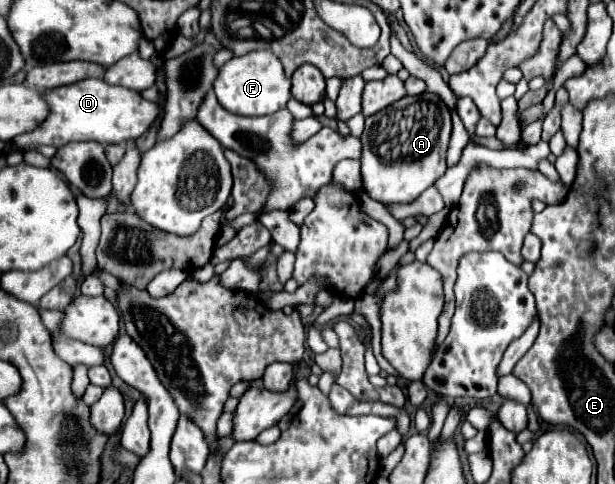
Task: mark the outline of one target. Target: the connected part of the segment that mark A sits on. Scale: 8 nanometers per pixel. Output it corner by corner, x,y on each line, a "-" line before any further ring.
423,93
419,97
405,97
397,103
385,107
385,111
379,111
365,119
365,131
361,135
363,153
361,153
361,177
363,177
363,189
365,193
383,203
383,205
395,205
395,203
413,203
427,187
431,187
445,171
445,153
451,139
451,111
447,105
433,93

